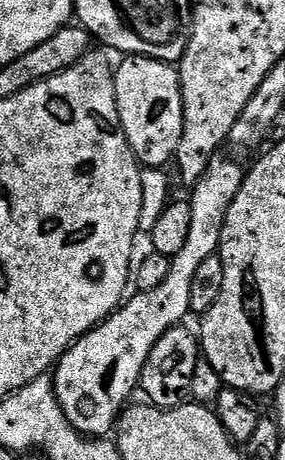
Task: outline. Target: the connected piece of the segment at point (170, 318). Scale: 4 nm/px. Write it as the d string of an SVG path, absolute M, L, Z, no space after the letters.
M216 154L211 159L205 174L190 189L193 223L189 225L185 247L171 257L165 282L148 292L136 291L132 300L130 297L116 308L103 323L84 331L54 365L57 402L72 427L87 438L106 437L118 425L120 414L132 399L130 396L140 387L143 367L153 346L170 328L180 327L191 312L189 293L193 290L193 278L201 262L218 253L229 206L233 206L245 175L244 165L230 160L235 159L230 155L223 155Z

